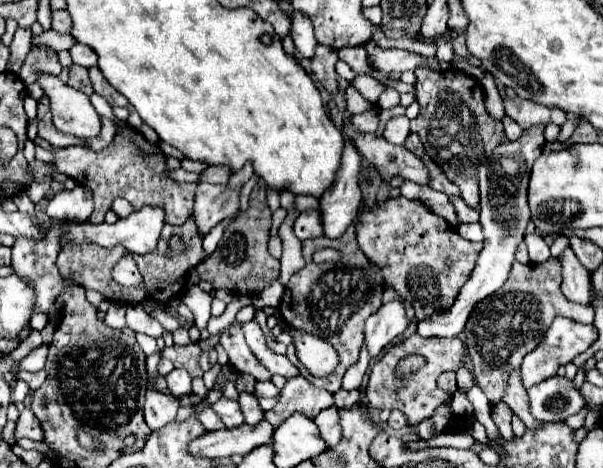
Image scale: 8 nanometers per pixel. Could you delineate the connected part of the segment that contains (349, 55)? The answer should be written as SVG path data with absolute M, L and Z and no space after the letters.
M362 46L340 50L338 56L340 56L340 60L344 60L344 62L352 68L354 74L368 74L368 76L372 76L374 68L368 64L368 60L366 60L366 52L364 52Z

